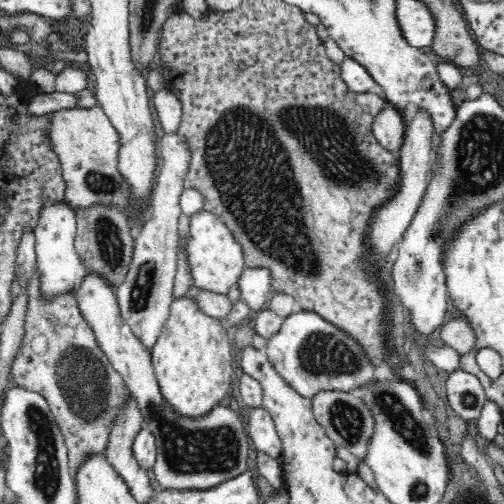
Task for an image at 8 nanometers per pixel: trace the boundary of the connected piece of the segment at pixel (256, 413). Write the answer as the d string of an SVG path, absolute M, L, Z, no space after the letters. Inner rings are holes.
M264 407L252 408L247 430L256 449L262 452L262 455L281 460L284 443L271 414Z

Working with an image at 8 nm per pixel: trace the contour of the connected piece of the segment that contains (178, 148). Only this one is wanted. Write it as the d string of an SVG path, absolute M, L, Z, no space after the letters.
M178 128L172 132L165 132L160 138L160 170L156 172L156 180L154 187L154 198L152 198L152 214L151 219L136 234L136 242L134 246L134 254L132 266L130 267L128 276L124 284L114 290L116 297L116 305L118 306L120 317L130 326L136 336L152 348L158 334L162 332L164 322L169 318L169 311L175 297L175 278L177 275L177 262L179 251L179 235L178 235L178 218L180 218L181 207L180 198L186 190L186 180L190 176L190 167L193 159L193 148L187 139L182 136Z

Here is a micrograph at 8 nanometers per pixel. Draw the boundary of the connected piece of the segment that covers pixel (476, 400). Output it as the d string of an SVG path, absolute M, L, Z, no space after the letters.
M462 369L451 372L445 386L449 404L460 417L469 422L481 415L488 398L481 380L475 374Z

